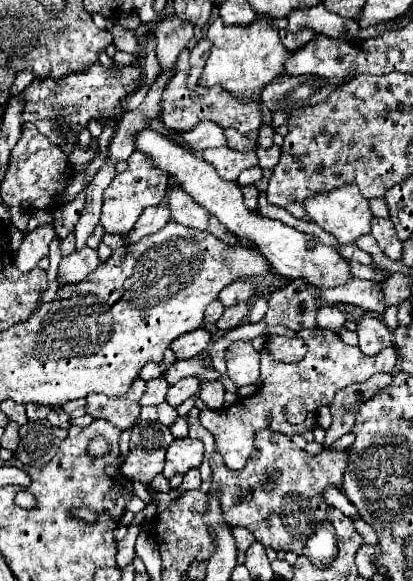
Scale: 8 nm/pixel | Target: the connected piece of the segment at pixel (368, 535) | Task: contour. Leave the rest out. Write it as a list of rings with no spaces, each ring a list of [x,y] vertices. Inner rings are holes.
[[[354,520],[354,526],[356,530],[360,532],[360,536],[364,538],[364,544],[370,544],[370,546],[378,546],[378,538],[376,538],[376,532],[372,530],[372,526],[368,526],[364,520]]]

